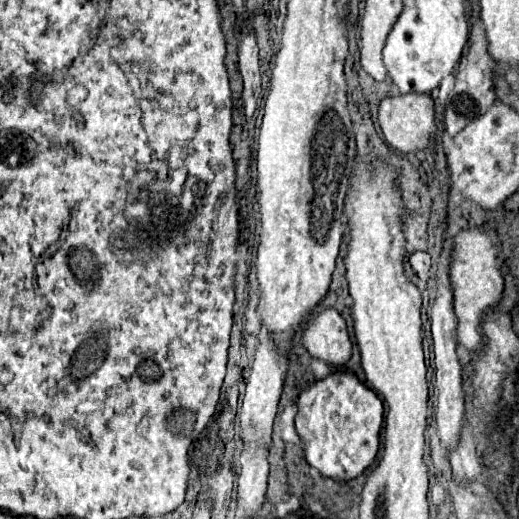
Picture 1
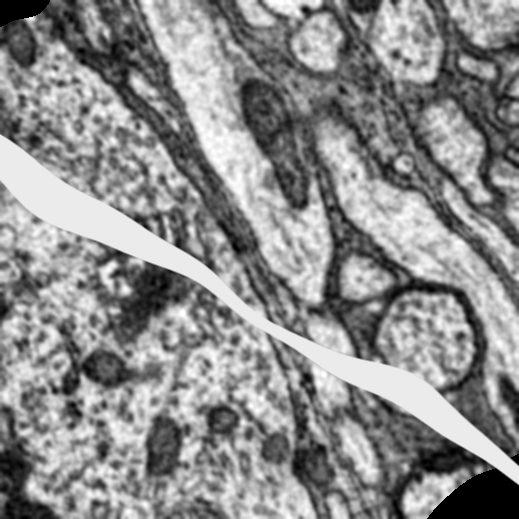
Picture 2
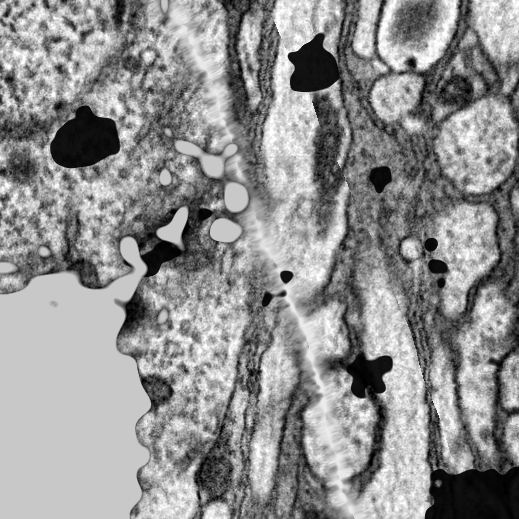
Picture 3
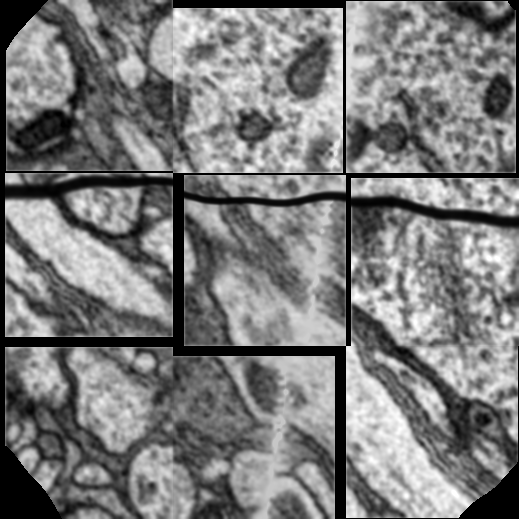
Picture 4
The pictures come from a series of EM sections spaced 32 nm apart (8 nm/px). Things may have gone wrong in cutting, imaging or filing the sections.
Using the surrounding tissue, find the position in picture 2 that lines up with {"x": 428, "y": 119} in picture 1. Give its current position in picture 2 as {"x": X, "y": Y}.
{"x": 338, "y": 29}

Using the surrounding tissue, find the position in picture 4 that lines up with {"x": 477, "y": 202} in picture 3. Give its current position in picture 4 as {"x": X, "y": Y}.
{"x": 131, "y": 447}

